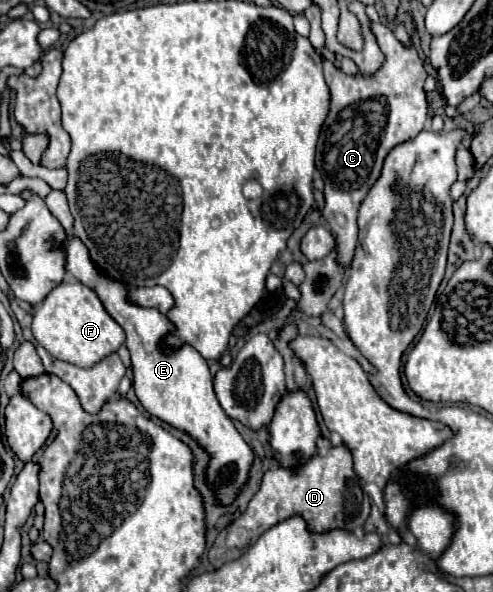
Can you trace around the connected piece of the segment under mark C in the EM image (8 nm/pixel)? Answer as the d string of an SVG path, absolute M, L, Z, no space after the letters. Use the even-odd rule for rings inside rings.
M383 23L371 25L373 33L377 35L379 47L387 57L385 65L377 73L373 73L371 77L349 77L343 71L335 69L333 63L325 61L325 81L331 89L331 111L323 123L317 145L317 171L325 181L323 215L331 231L337 235L339 263L345 267L351 263L357 245L357 209L371 185L377 181L383 159L395 145L413 139L427 121L427 93L423 89L427 71L415 45L403 45L393 35L391 27ZM373 97L385 97L387 107L381 115L381 121L377 121L375 115L343 115L347 107Z

